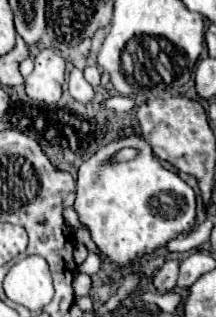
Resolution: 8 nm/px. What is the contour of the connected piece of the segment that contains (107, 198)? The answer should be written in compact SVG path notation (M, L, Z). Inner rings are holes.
M140 136L110 144L80 166L74 208L80 222L88 226L98 250L120 266L134 262L142 254L150 254L156 248L164 248L168 240L190 232L196 222L194 190L178 178L176 172L166 170ZM128 146L138 150L136 158L117 164L109 163L118 150Z

